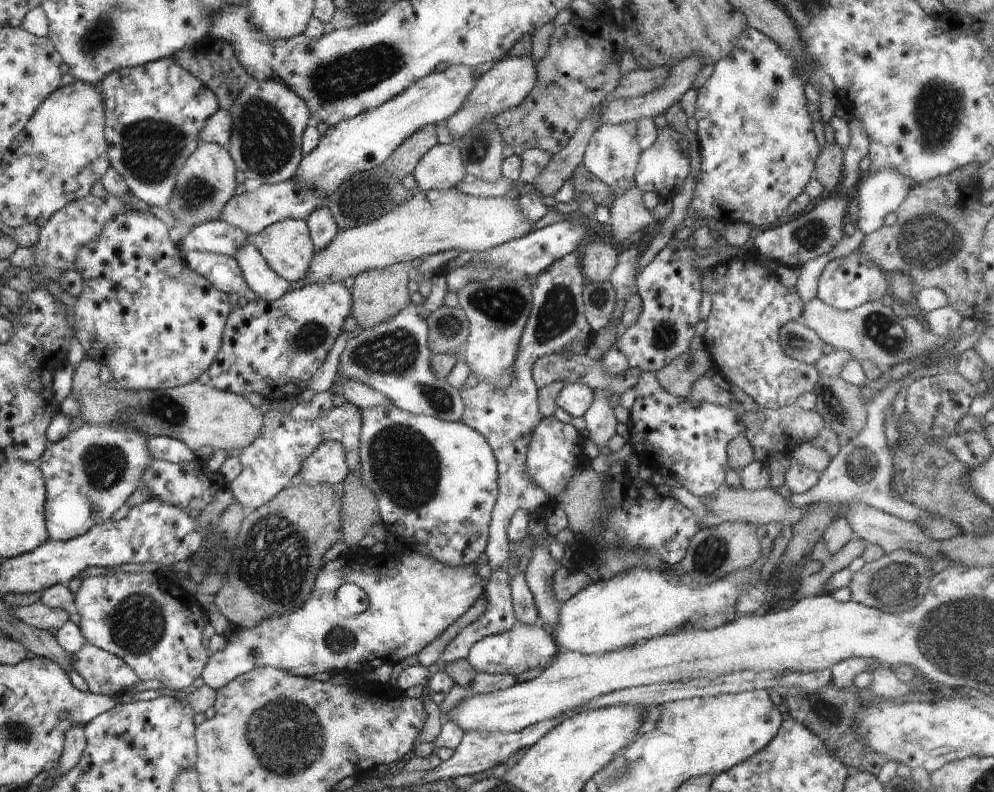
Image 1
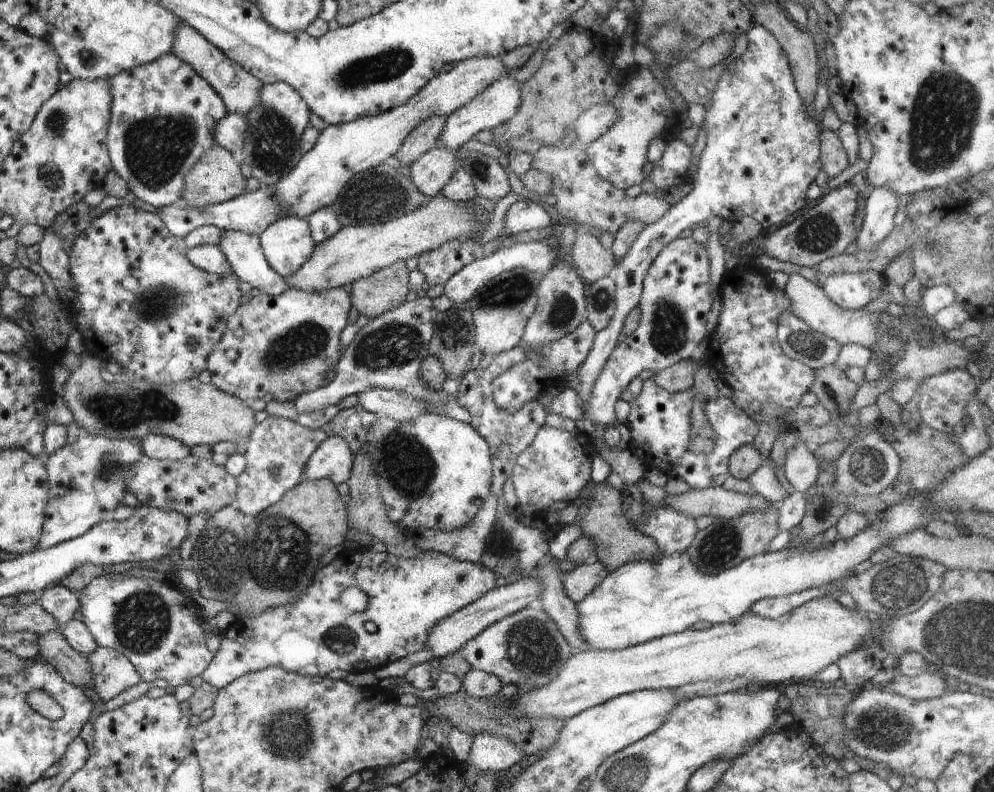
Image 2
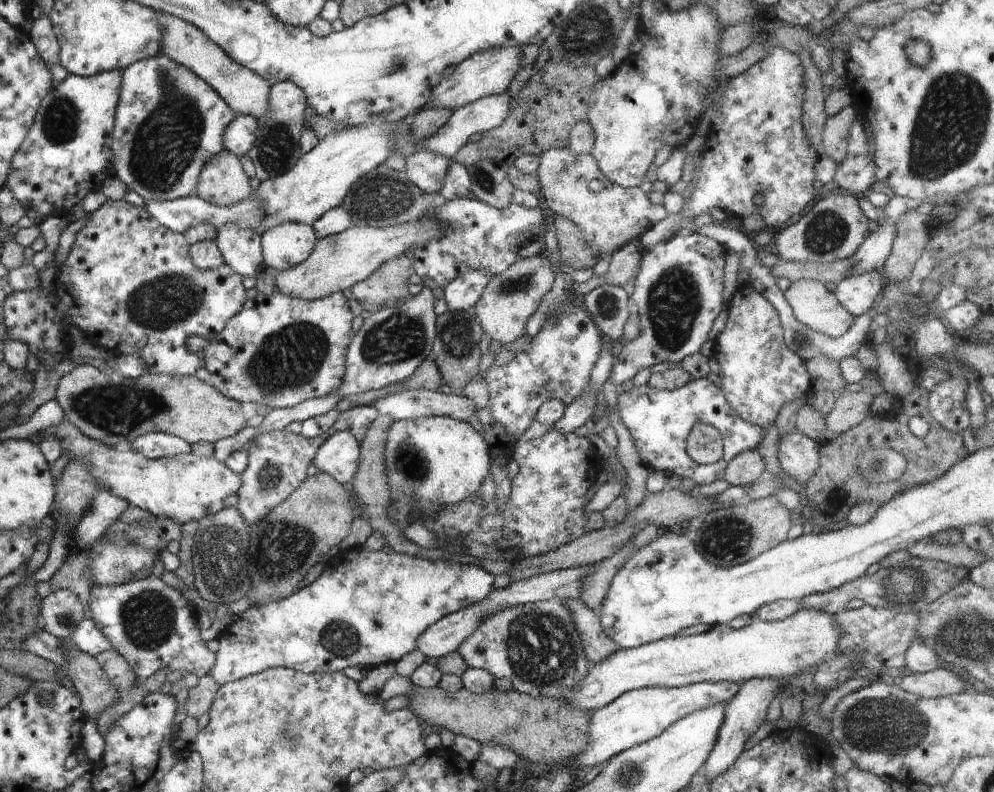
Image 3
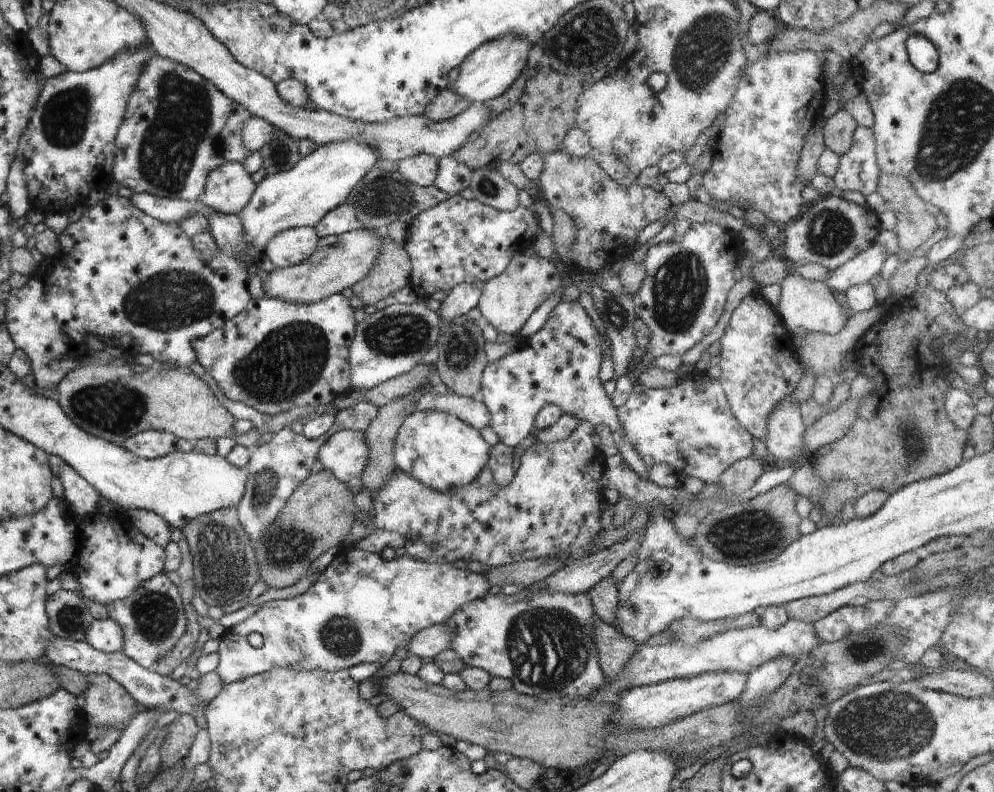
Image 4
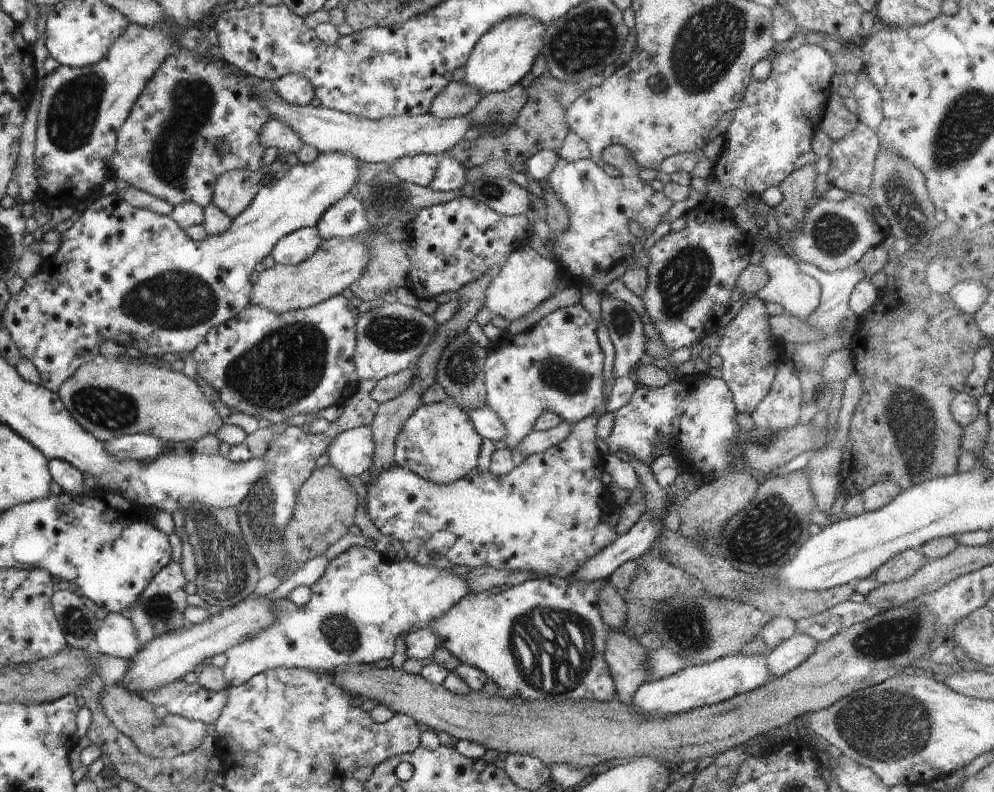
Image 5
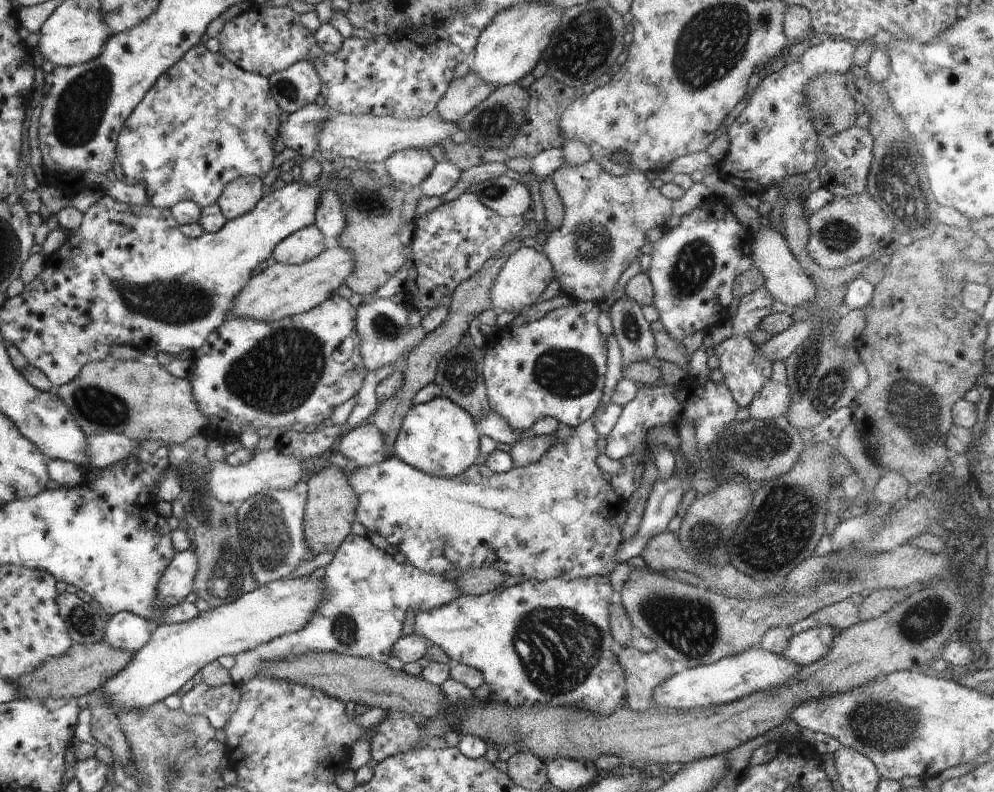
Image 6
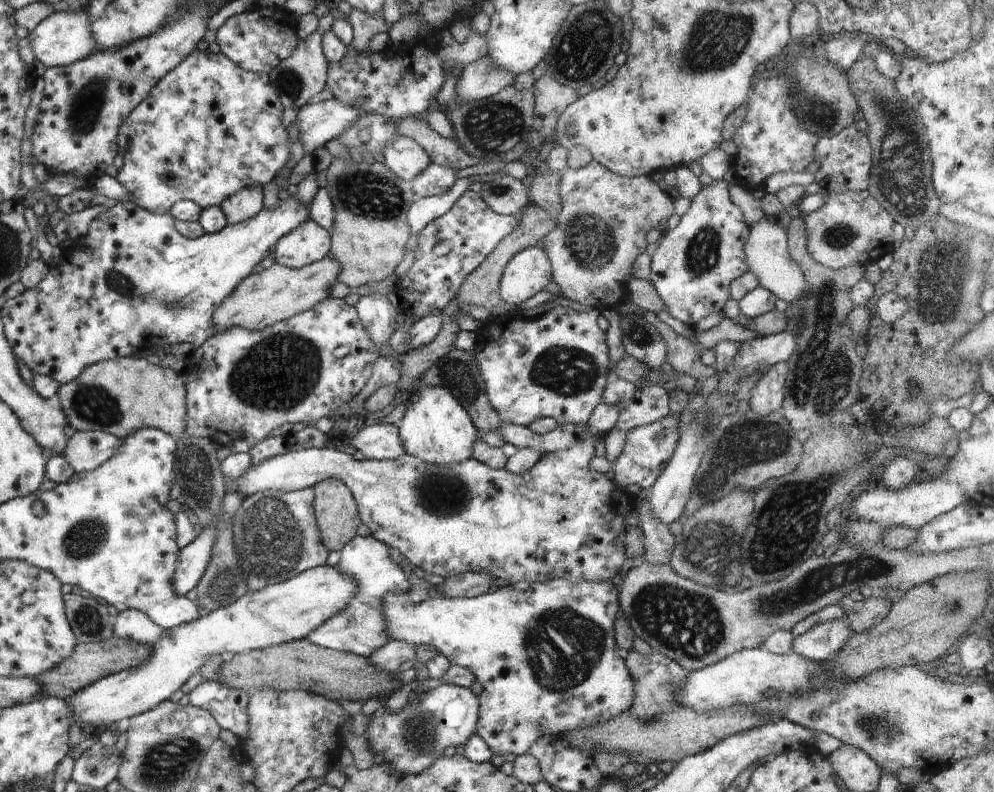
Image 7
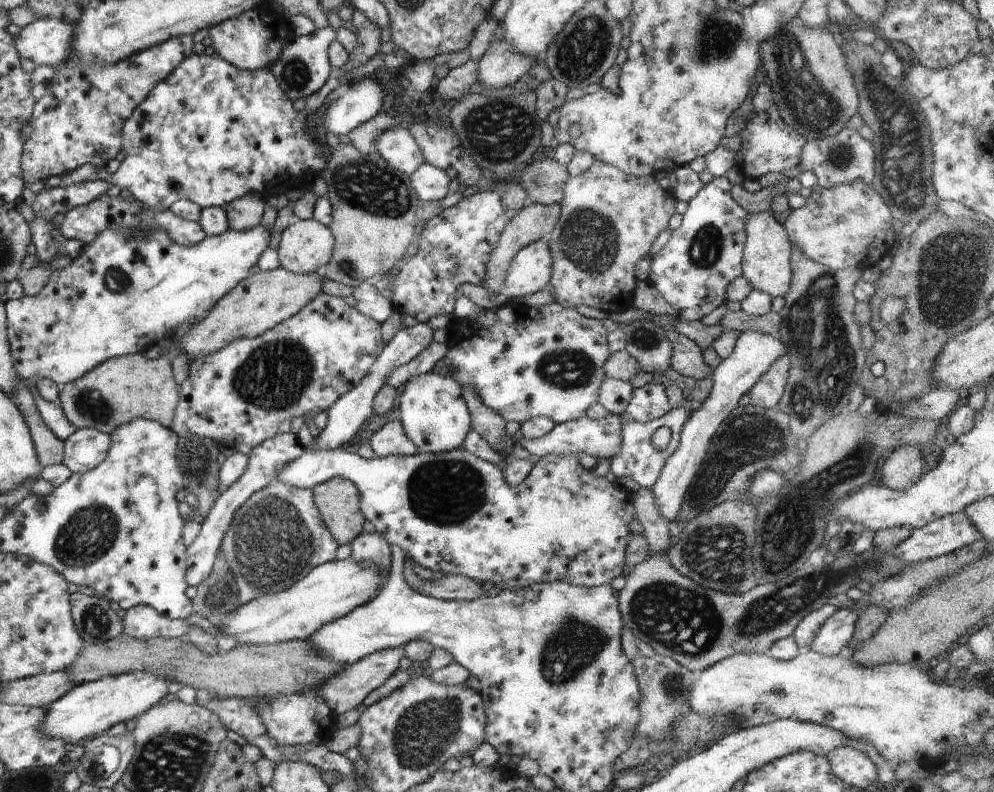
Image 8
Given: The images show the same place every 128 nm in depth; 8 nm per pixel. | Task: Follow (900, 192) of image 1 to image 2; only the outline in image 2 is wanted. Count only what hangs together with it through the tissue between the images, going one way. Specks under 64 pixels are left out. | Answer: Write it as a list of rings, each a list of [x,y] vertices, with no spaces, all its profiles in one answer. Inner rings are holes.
[[[874,187],[866,199],[864,224],[857,234],[854,249],[874,251],[894,228],[899,196],[887,188]]]

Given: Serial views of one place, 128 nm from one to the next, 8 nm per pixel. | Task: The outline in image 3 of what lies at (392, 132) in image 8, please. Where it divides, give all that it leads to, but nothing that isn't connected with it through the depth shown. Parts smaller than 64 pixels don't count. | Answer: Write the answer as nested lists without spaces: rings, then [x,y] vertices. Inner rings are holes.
[[[416,151],[405,159],[408,180],[425,193],[438,193],[451,159],[432,151]]]

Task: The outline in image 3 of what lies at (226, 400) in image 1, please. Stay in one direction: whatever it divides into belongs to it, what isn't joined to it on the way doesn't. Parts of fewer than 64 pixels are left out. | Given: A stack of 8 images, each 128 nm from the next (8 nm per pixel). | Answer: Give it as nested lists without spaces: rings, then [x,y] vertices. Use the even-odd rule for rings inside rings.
[[[84,363],[58,381],[55,399],[78,430],[111,447],[126,440],[132,442],[152,431],[176,435],[188,444],[214,444],[221,438],[234,437],[247,426],[240,403],[224,396],[195,374],[180,377],[147,373],[127,378],[118,371],[107,374]]]

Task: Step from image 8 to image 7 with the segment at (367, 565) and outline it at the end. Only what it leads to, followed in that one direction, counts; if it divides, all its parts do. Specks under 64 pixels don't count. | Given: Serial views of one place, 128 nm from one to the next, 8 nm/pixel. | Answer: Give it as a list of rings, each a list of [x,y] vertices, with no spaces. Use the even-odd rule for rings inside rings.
[[[318,566],[285,582],[270,584],[258,592],[248,592],[236,602],[200,616],[193,622],[166,629],[160,640],[150,644],[151,658],[144,665],[102,678],[88,686],[84,694],[67,700],[72,706],[72,723],[92,726],[96,731],[116,725],[122,719],[155,709],[170,699],[208,658],[226,652],[247,653],[306,638],[348,606],[356,584],[336,567]]]

